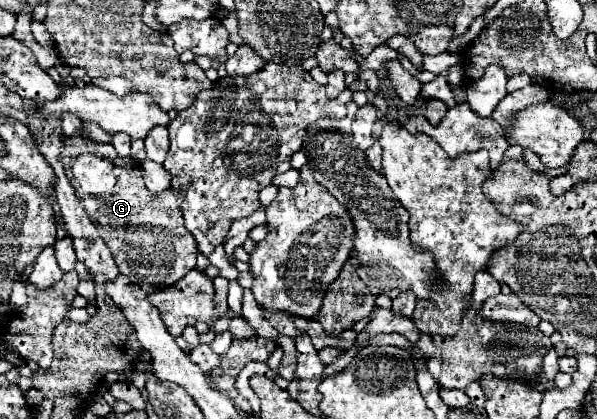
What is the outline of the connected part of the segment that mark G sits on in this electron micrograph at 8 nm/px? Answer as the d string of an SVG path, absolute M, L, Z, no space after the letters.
M82 137L62 139L64 147L60 151L60 161L65 174L76 189L82 207L88 211L90 221L110 247L120 273L132 283L154 285L150 293L178 283L196 265L198 253L194 237L184 227L180 209L182 195L170 189L162 193L150 193L144 185L139 166L130 157L120 157L109 143L90 143Z

